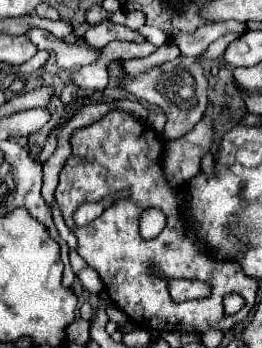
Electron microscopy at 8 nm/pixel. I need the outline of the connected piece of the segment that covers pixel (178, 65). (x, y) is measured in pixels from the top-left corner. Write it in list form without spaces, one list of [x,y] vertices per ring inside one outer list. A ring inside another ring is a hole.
[[[176,57],[172,61],[166,61],[158,67],[152,67],[148,71],[142,71],[138,75],[130,75],[122,69],[122,79],[120,87],[134,95],[136,99],[144,99],[150,105],[156,105],[164,111],[168,117],[164,135],[166,139],[178,139],[192,131],[192,127],[202,119],[204,109],[206,109],[206,89],[208,89],[208,79],[204,75],[204,67],[198,63],[198,57]]]

